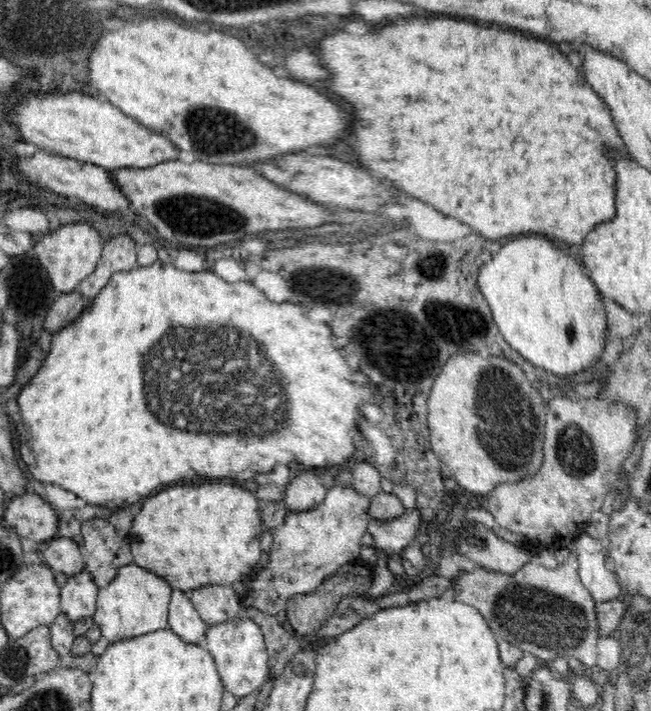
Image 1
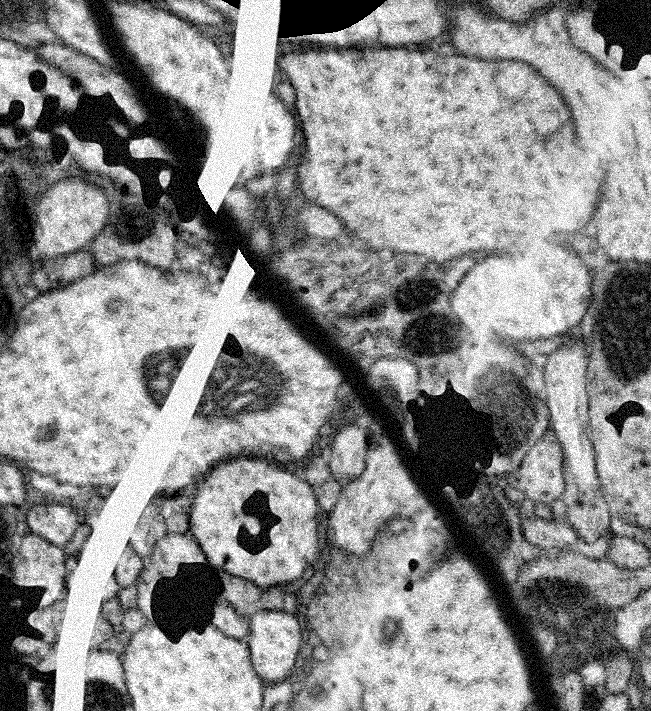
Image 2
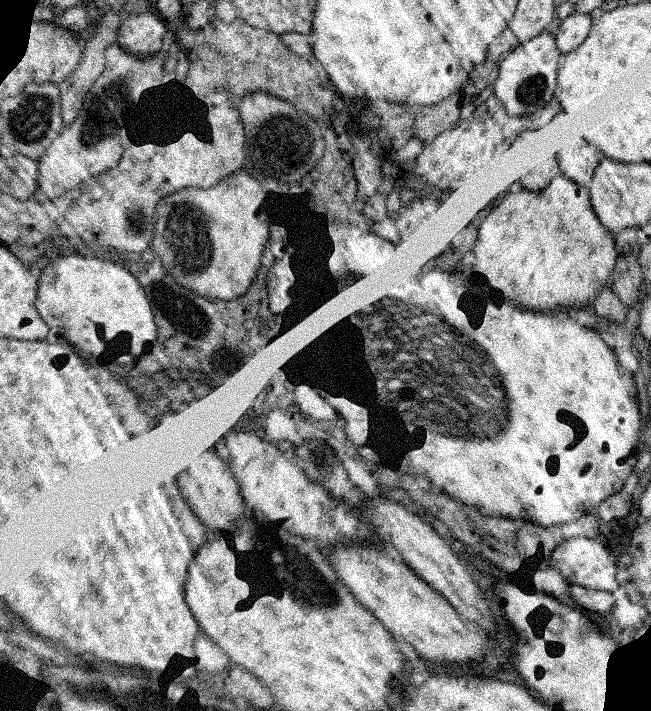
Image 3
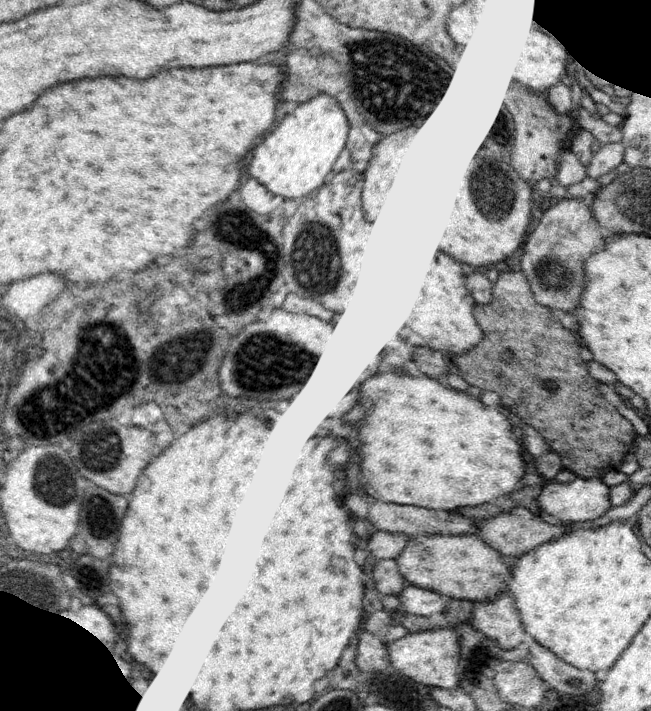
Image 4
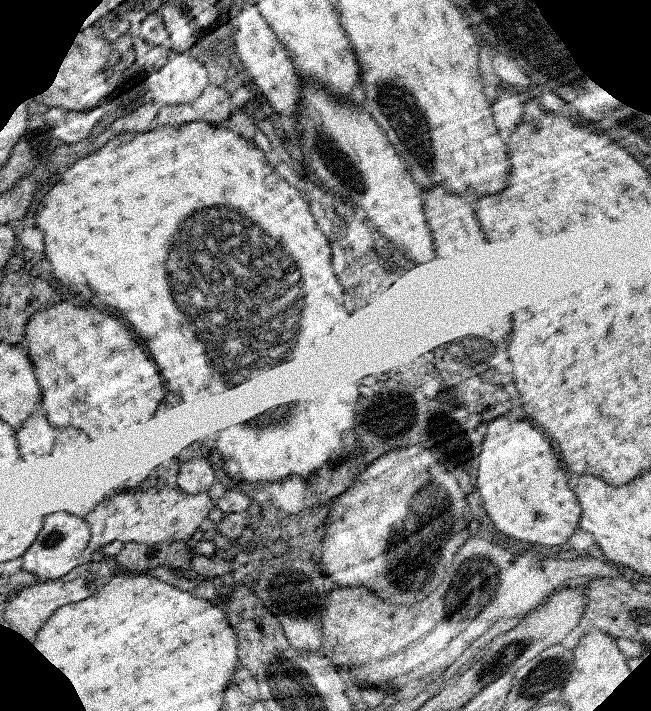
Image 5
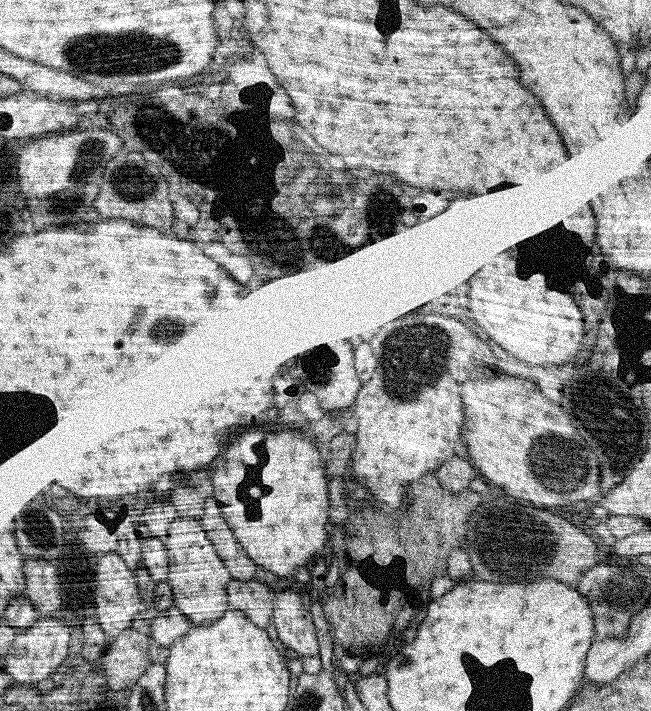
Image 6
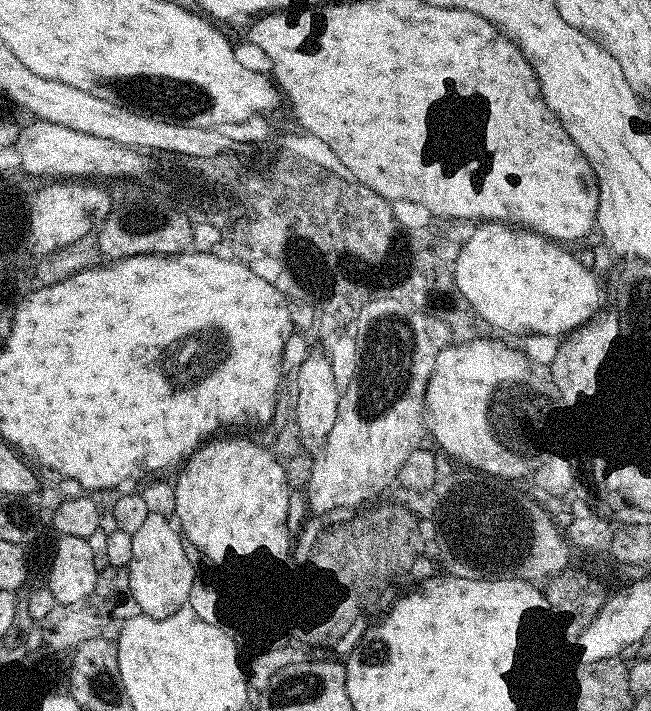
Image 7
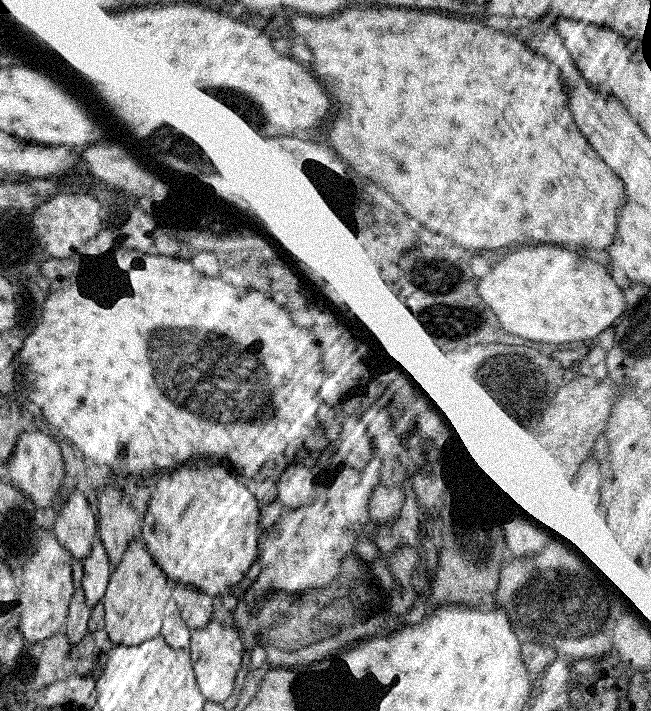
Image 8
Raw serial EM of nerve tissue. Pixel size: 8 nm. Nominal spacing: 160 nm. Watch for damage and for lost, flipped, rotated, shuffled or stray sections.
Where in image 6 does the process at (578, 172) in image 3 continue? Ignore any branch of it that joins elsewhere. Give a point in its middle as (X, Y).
(255, 600)

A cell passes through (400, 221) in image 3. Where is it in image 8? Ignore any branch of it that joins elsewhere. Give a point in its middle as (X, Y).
(296, 487)

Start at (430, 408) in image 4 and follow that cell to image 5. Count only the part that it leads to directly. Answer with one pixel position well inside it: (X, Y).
(94, 374)

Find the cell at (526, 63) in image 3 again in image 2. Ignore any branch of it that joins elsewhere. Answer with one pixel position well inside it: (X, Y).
(275, 638)

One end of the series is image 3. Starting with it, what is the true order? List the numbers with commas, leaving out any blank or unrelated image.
3, 5, 1, 8, 2, 7, 6, 4

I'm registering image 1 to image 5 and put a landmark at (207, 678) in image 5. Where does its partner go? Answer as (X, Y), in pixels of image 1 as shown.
(460, 667)

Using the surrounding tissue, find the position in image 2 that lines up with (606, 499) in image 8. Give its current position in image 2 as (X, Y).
(604, 506)

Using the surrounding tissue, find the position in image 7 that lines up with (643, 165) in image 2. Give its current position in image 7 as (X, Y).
(641, 178)

